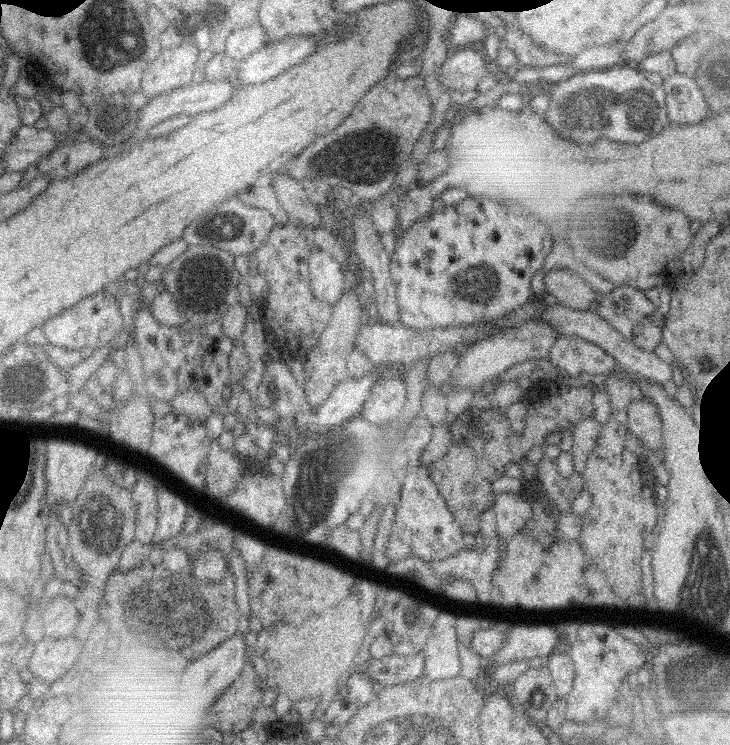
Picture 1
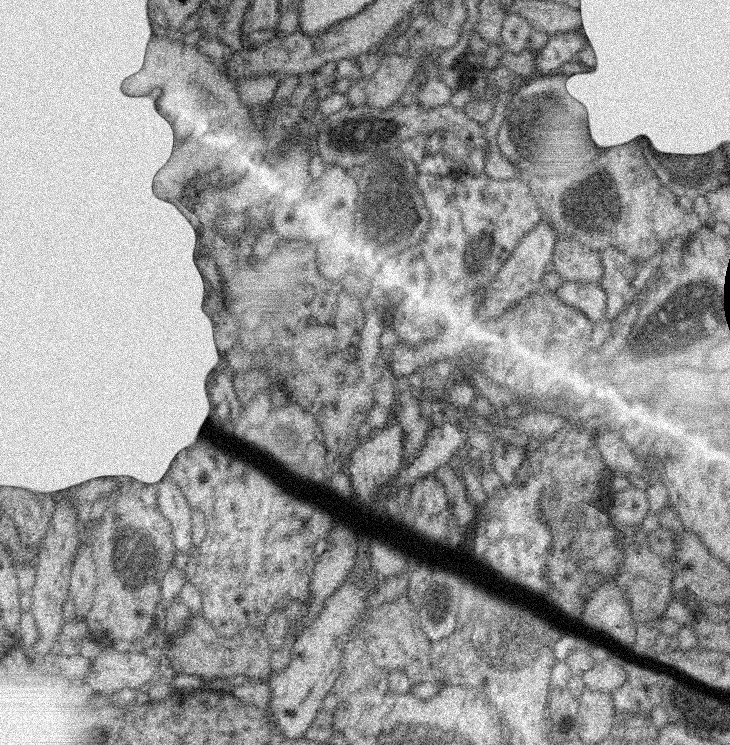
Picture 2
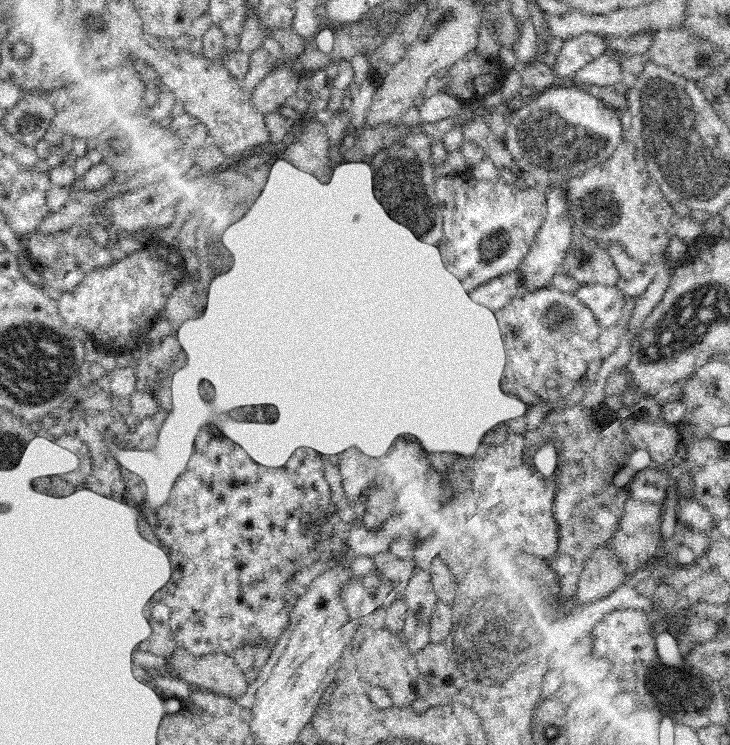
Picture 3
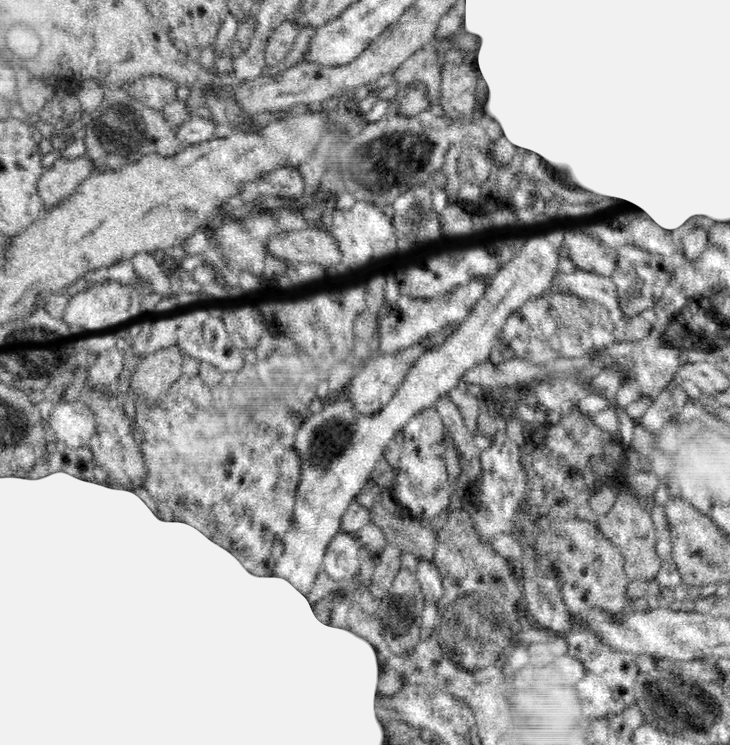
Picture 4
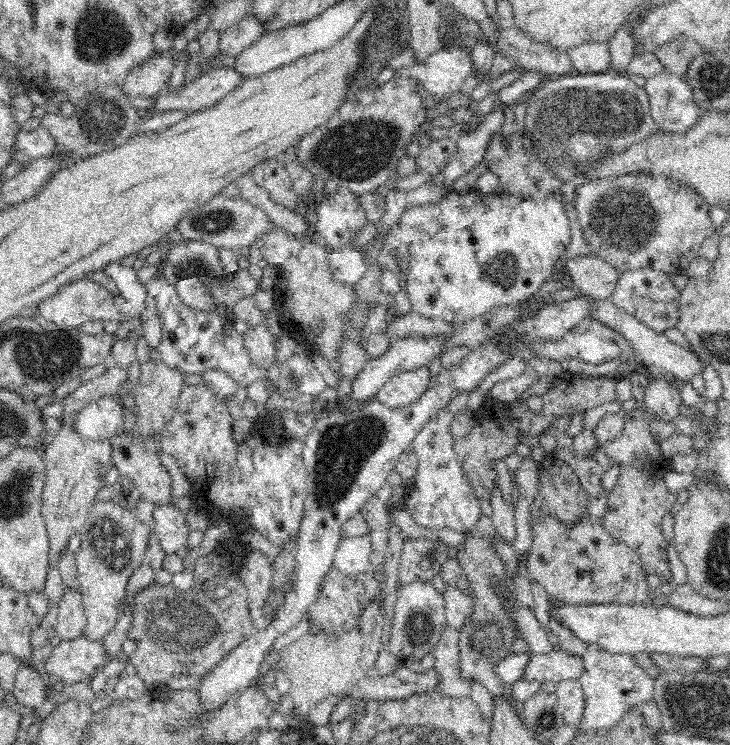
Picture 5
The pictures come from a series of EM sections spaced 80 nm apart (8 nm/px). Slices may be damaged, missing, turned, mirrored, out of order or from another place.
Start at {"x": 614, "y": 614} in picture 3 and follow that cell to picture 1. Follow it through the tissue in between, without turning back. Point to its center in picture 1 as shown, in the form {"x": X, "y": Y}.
{"x": 603, "y": 659}

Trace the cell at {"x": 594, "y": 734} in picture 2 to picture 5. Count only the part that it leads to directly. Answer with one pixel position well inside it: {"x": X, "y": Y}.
{"x": 571, "y": 697}

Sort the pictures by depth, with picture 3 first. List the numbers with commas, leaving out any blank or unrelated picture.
3, 2, 4, 5, 1

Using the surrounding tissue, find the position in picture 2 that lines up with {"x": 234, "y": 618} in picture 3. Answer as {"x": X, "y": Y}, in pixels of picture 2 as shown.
{"x": 267, "y": 599}

